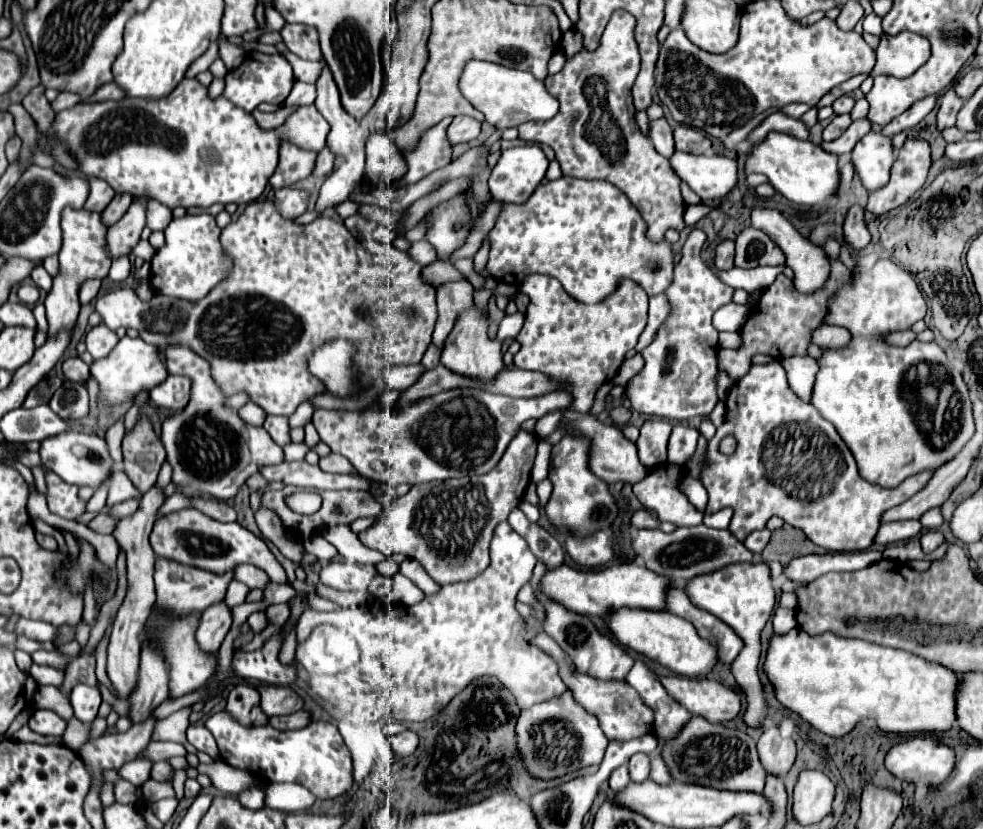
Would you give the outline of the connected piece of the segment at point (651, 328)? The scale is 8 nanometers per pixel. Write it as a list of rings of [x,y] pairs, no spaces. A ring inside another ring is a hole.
[[[663,294],[653,296],[653,298],[649,300],[649,320],[647,320],[647,326],[645,326],[641,338],[639,338],[637,346],[635,346],[637,352],[641,352],[645,346],[651,344],[651,340],[653,340],[657,328],[661,326],[661,322],[665,322],[665,316],[669,316],[669,302],[665,300]]]

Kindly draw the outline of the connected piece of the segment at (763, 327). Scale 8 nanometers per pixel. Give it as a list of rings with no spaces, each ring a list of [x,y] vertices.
[[[829,258],[829,262],[831,276],[827,278],[823,288],[811,294],[801,294],[785,274],[779,274],[777,280],[767,290],[763,290],[757,306],[751,310],[745,326],[741,328],[743,346],[739,350],[719,350],[717,356],[719,370],[727,372],[733,380],[739,380],[739,376],[745,376],[745,372],[749,370],[751,356],[755,354],[767,354],[773,358],[805,356],[809,346],[809,332],[813,332],[813,328],[823,324],[829,296],[837,292],[837,288],[841,288],[845,282],[849,282],[849,268],[835,258]]]

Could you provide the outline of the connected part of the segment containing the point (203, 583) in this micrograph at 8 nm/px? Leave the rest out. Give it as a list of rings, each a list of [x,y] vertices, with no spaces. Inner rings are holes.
[[[157,558],[155,560],[155,592],[157,592],[157,606],[163,608],[165,612],[173,612],[173,614],[191,614],[195,610],[203,612],[203,608],[221,602],[225,598],[227,586],[233,580],[233,570],[225,572],[225,574],[213,574],[209,570],[201,570],[195,566],[185,566],[179,564],[175,560],[167,560],[167,558]]]

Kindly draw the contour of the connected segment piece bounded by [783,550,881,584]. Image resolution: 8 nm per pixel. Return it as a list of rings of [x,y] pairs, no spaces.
[[[865,550],[865,552],[837,552],[837,554],[811,554],[793,558],[789,564],[785,564],[783,572],[787,580],[809,584],[817,580],[819,576],[827,572],[849,572],[849,570],[861,570],[869,564],[875,564],[881,560],[881,552],[877,550]]]

